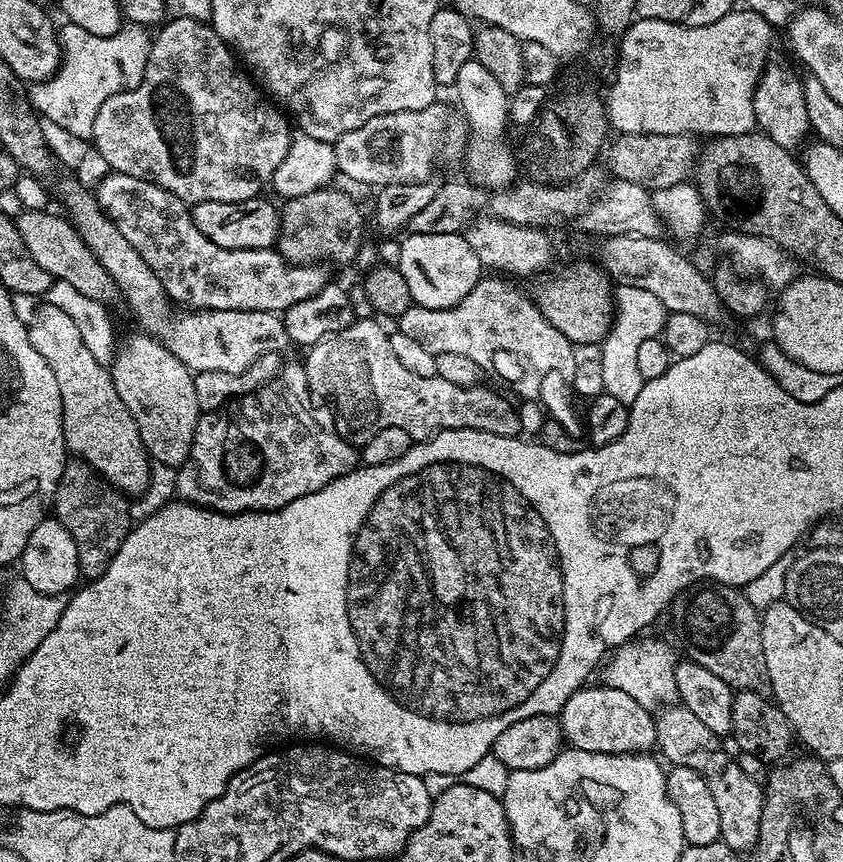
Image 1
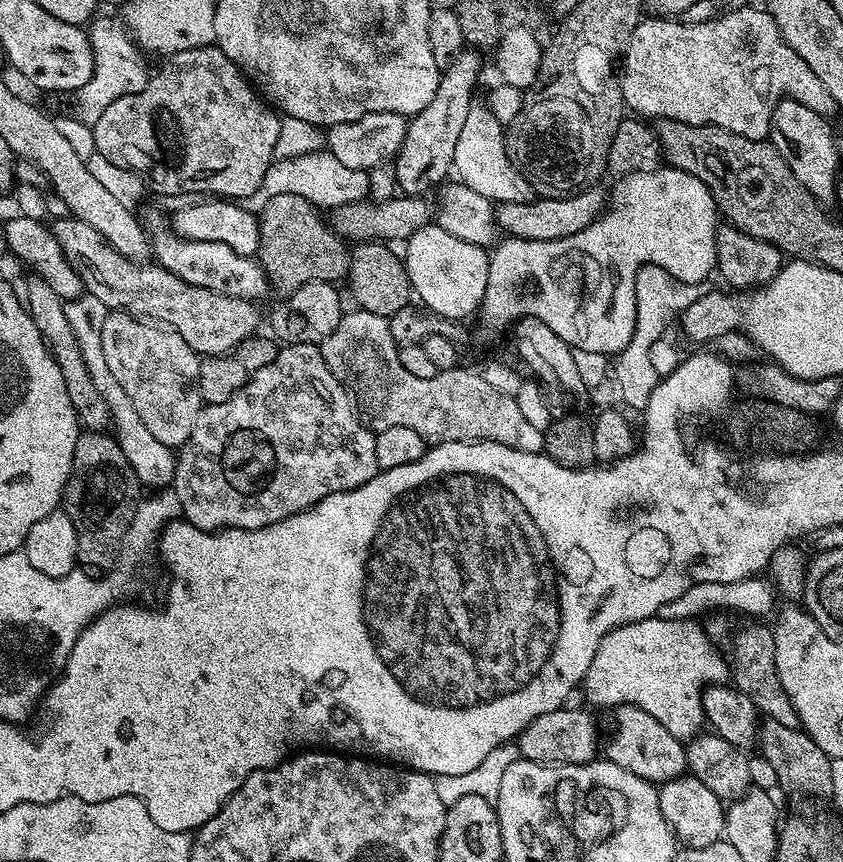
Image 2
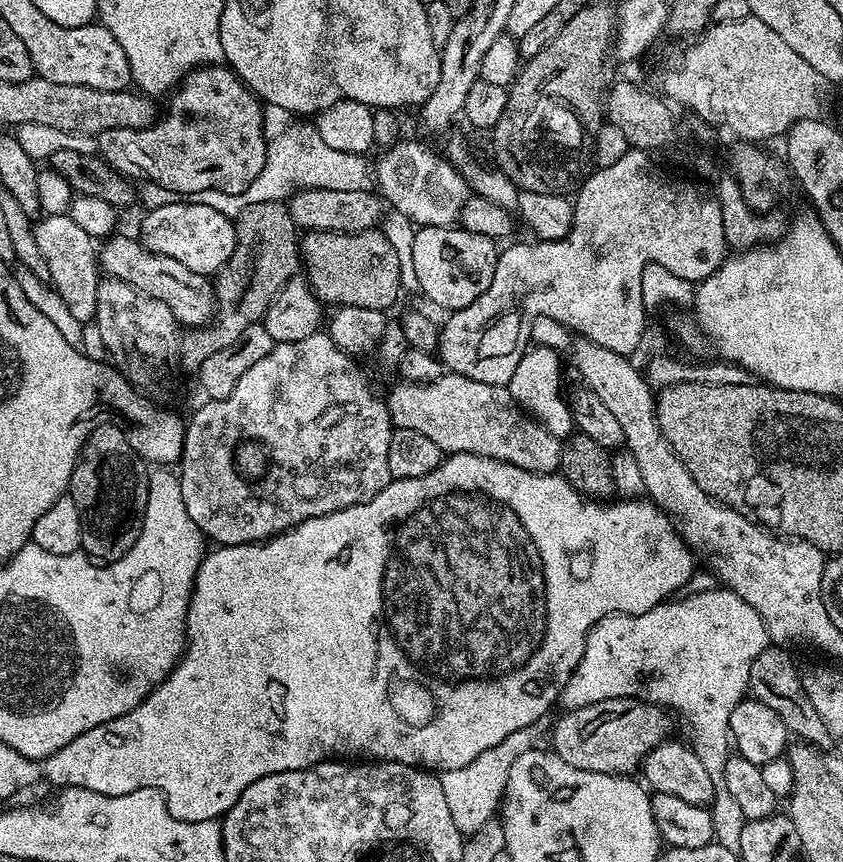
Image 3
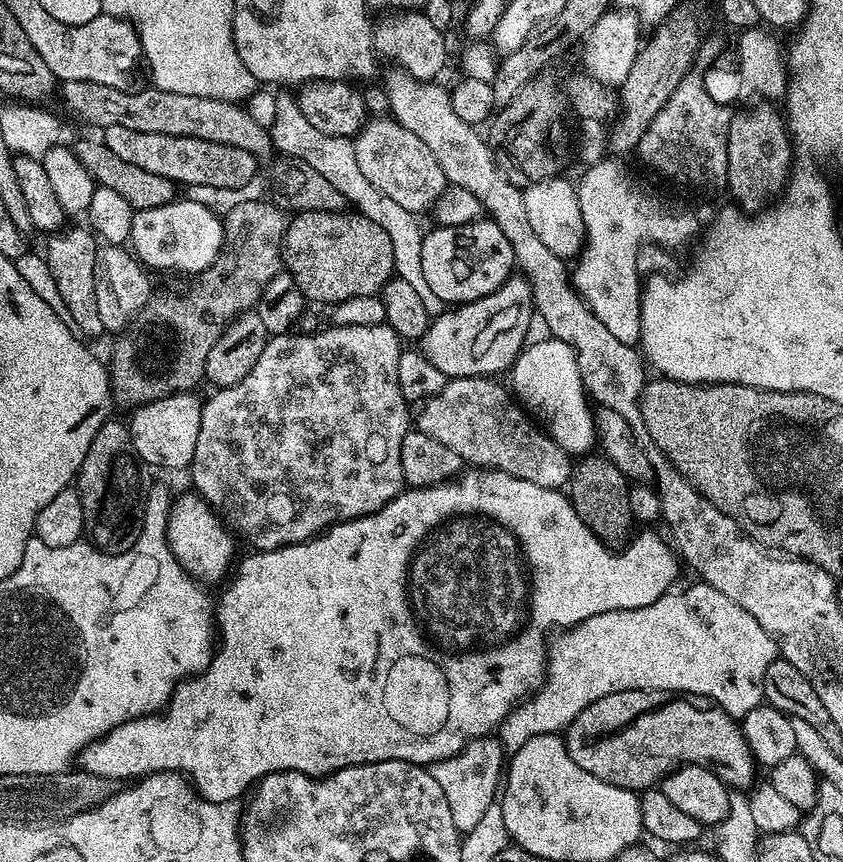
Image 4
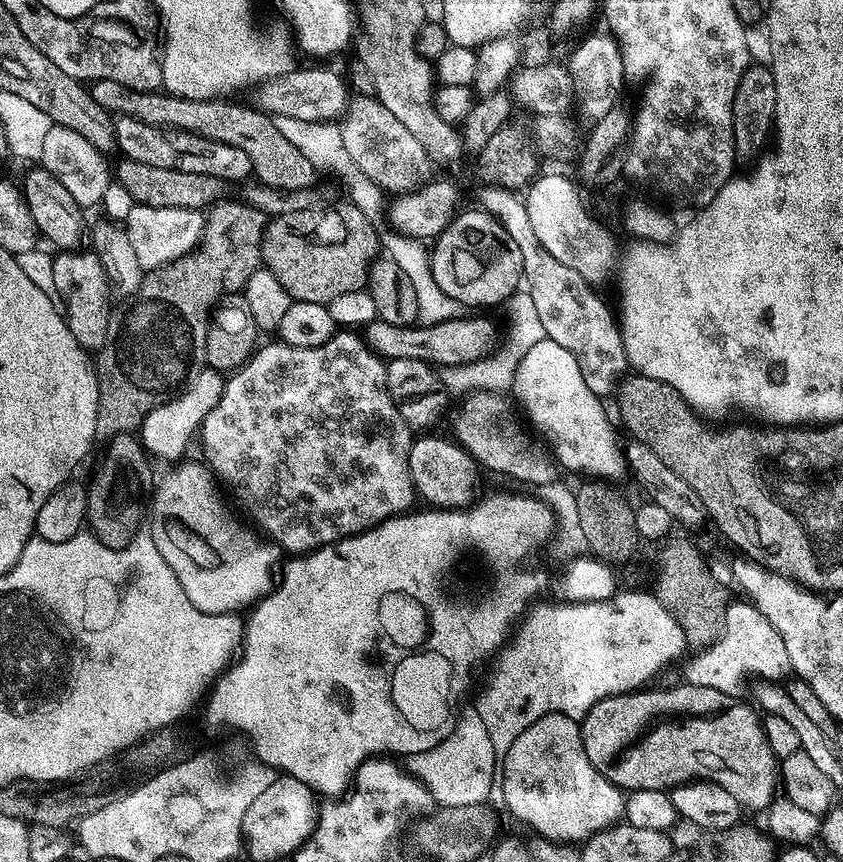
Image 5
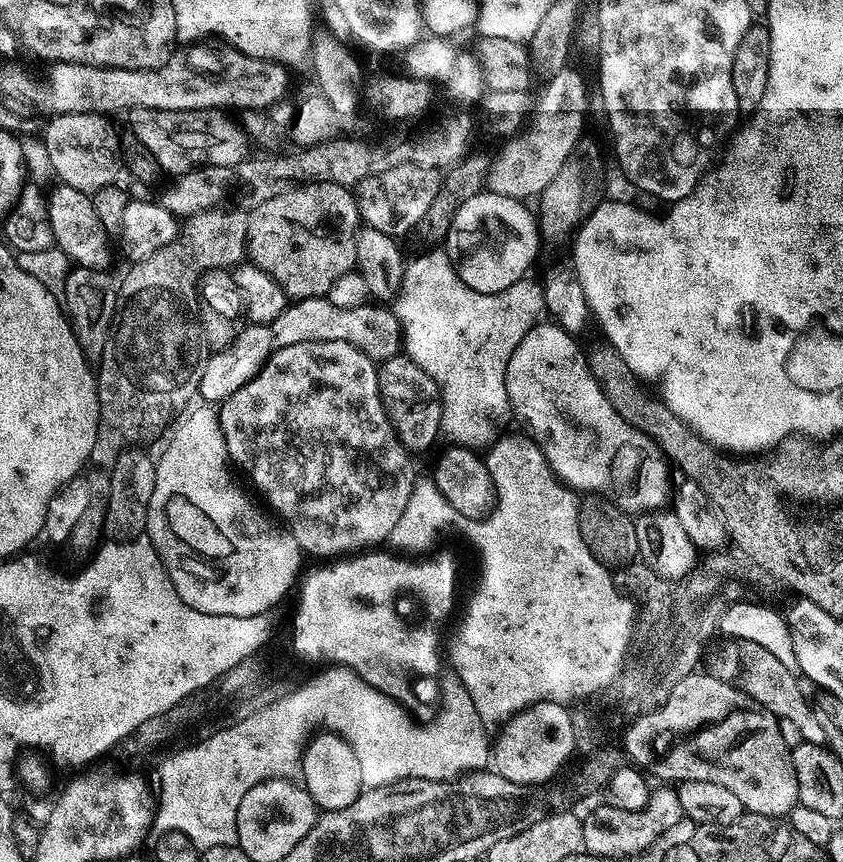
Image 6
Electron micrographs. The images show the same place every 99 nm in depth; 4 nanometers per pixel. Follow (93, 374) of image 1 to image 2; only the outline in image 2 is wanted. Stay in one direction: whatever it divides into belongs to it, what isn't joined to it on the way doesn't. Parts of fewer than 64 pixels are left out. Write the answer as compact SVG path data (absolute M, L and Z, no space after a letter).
M37 276L30 277L24 298L28 312L38 330L44 336L49 348L52 349L52 357L58 362L62 374L66 378L66 388L70 394L70 402L76 407L76 415L83 427L88 430L104 430L109 427L110 417L106 405L100 400L98 391L90 380L89 371L82 360L82 353L78 348L78 341L66 318L64 301L55 294L45 280Z

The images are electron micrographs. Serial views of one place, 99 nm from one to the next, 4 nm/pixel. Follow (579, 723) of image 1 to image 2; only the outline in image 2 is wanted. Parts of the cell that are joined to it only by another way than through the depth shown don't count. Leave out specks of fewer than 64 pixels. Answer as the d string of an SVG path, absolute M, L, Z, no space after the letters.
M622 704L611 713L612 720L616 723L616 733L608 740L608 745L603 745L602 752L614 766L622 766L622 770L630 770L630 774L638 774L638 778L648 780L657 786L667 780L676 780L688 772L685 745L658 718L653 718L633 704Z

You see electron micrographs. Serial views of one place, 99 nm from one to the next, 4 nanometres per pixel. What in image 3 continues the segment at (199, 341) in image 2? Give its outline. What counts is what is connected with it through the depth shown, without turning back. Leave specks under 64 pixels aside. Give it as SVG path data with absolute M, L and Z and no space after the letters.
M120 234L109 236L99 249L98 264L109 277L120 279L144 296L165 303L173 312L176 321L189 329L205 327L217 311L216 289L209 277L190 270L190 266L182 266L182 262L174 262L174 258L151 252L139 239L132 237L131 240L130 237Z

